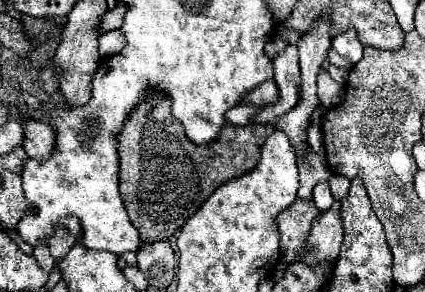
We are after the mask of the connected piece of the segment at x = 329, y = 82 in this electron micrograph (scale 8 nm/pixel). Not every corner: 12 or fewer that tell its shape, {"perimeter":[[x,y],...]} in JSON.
{"perimeter":[[327,70],[317,76],[317,96],[323,108],[341,102],[339,86]]}

